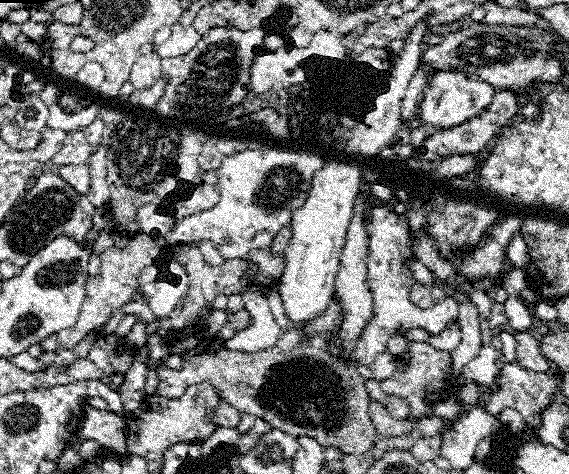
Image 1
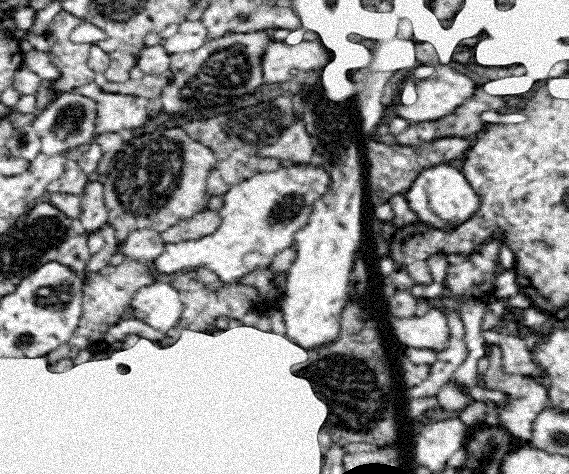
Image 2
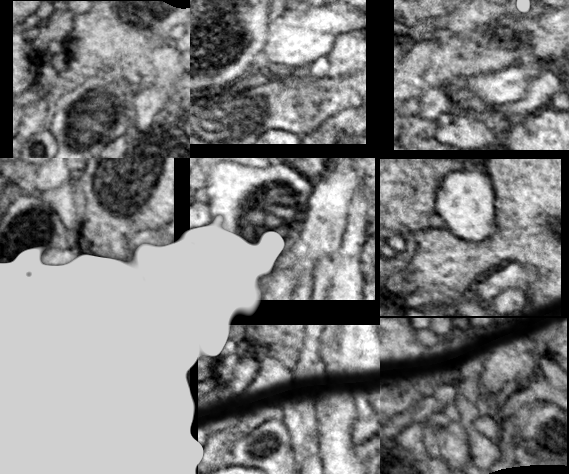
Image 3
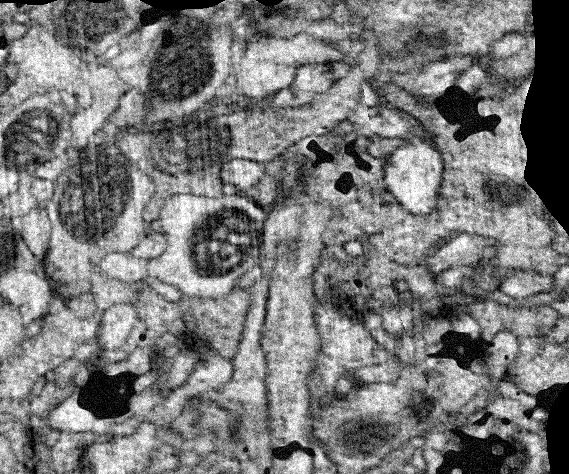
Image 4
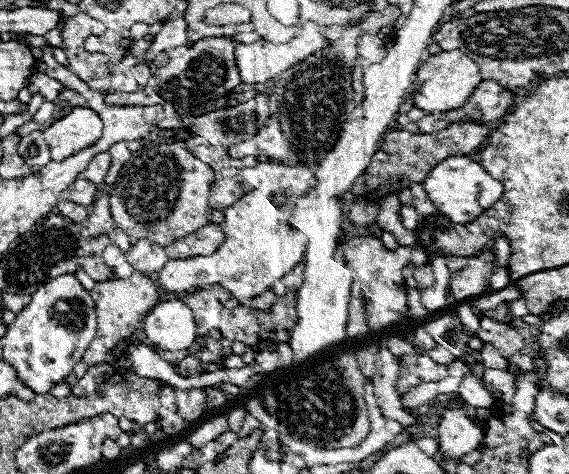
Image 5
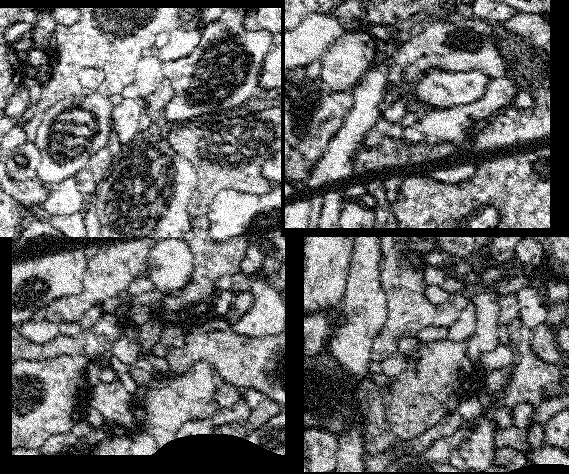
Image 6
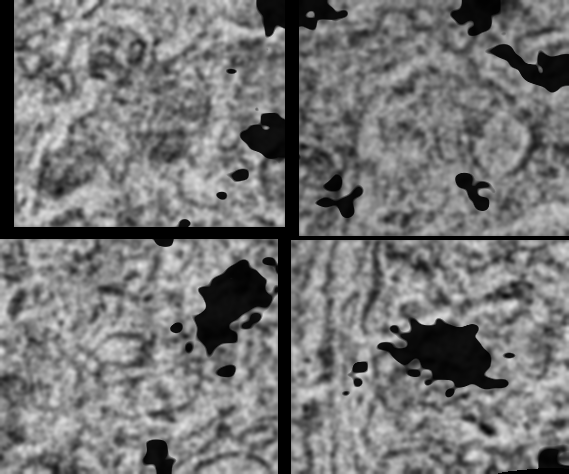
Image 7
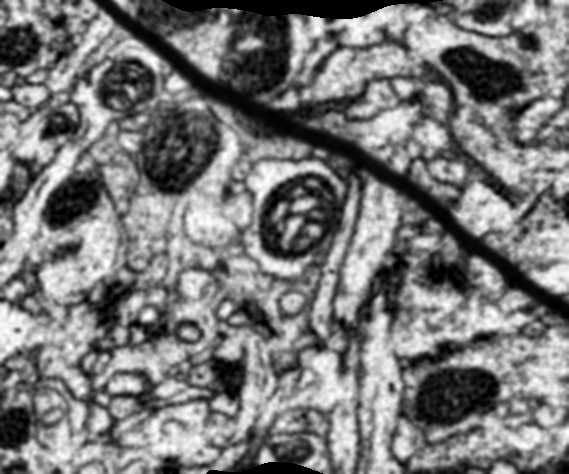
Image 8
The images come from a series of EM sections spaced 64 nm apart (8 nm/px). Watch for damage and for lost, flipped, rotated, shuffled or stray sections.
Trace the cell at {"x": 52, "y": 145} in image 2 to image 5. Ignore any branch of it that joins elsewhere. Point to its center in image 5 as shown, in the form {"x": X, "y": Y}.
{"x": 81, "y": 129}

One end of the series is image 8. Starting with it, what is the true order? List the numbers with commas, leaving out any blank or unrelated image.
8, 7, 4, 3, 6, 1, 2, 5

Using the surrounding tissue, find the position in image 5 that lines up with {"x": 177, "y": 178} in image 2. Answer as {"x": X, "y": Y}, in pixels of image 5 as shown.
{"x": 178, "y": 190}

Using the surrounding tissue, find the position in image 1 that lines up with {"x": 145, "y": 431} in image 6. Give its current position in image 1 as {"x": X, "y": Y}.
{"x": 137, "y": 454}

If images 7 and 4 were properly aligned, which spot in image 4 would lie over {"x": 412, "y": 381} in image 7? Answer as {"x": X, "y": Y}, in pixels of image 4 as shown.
{"x": 352, "y": 431}

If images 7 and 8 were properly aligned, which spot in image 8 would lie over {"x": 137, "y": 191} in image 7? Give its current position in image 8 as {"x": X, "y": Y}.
{"x": 137, "y": 226}

